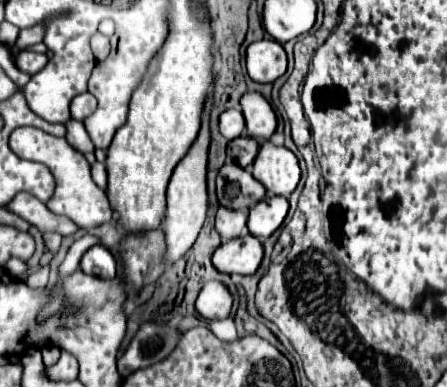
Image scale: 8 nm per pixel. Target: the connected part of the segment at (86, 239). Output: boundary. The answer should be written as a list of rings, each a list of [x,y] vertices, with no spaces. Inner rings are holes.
[[[86,234],[75,241],[68,250],[65,261],[63,261],[63,265],[61,265],[61,277],[63,277],[63,275],[73,273],[73,271],[79,267],[79,261],[81,261],[81,257],[83,257],[84,253],[90,247],[99,242],[100,241],[96,236],[89,234]]]

